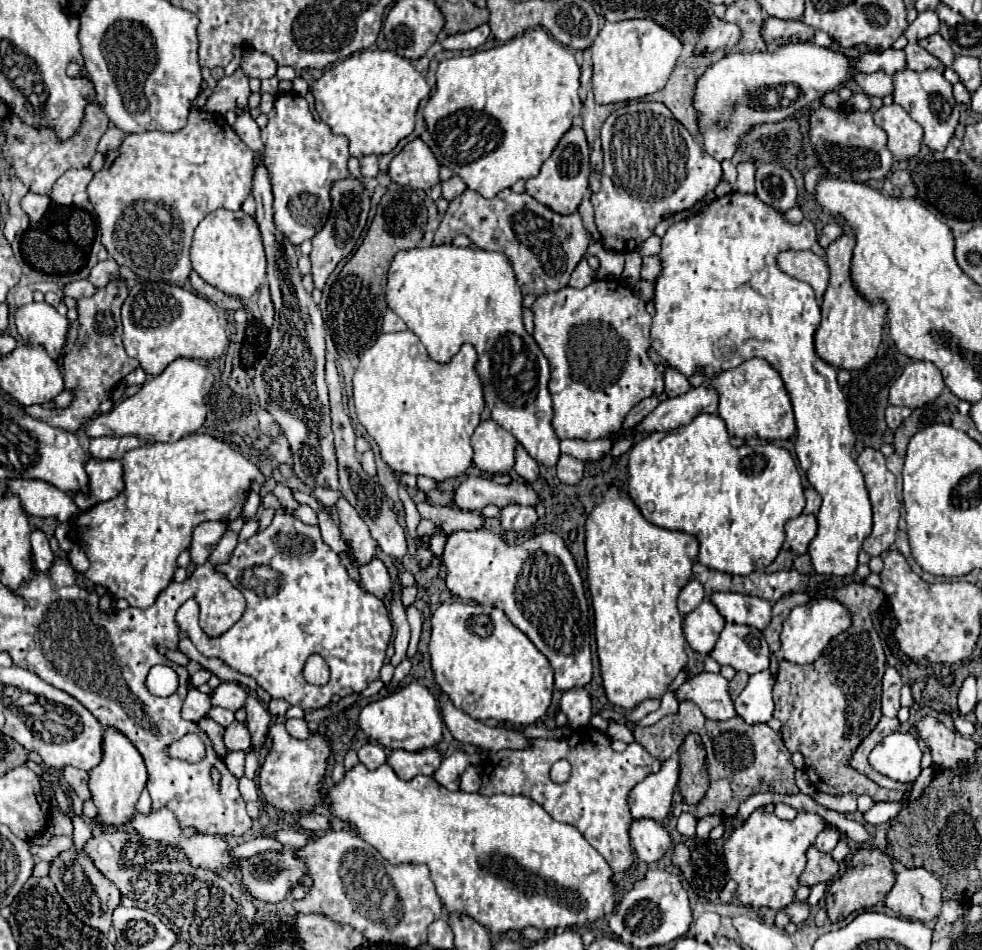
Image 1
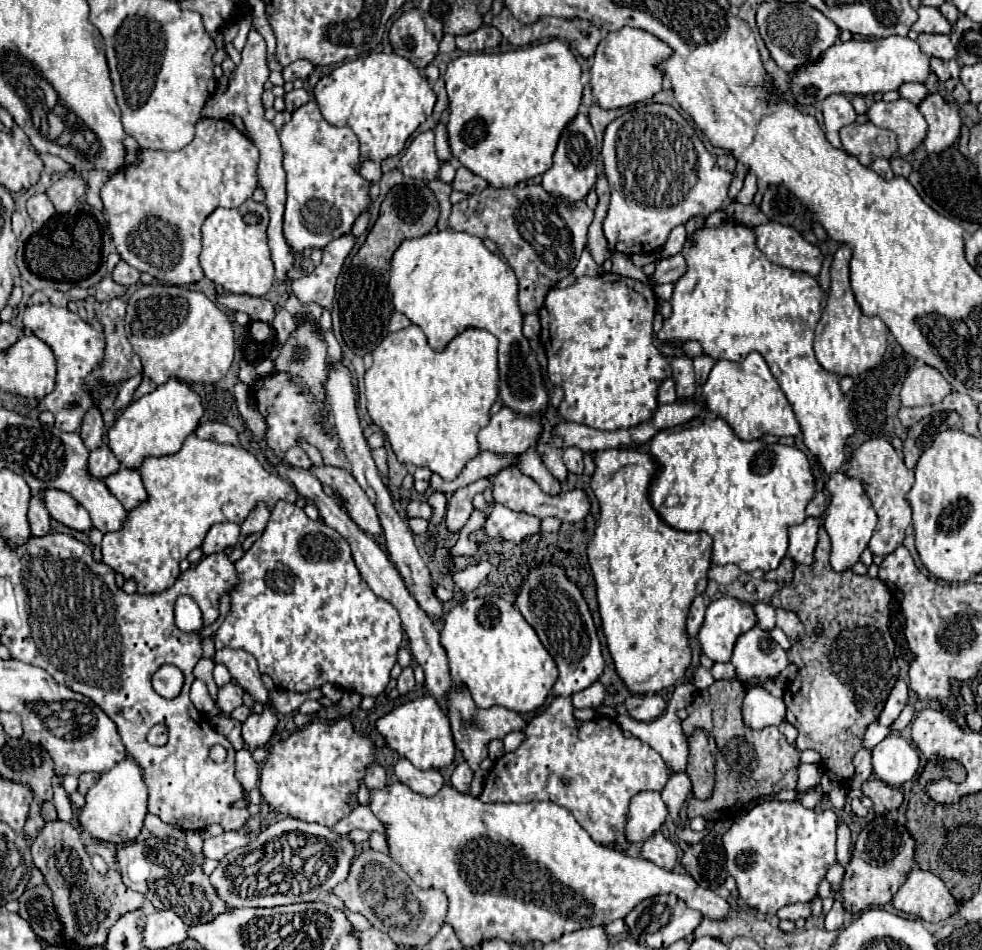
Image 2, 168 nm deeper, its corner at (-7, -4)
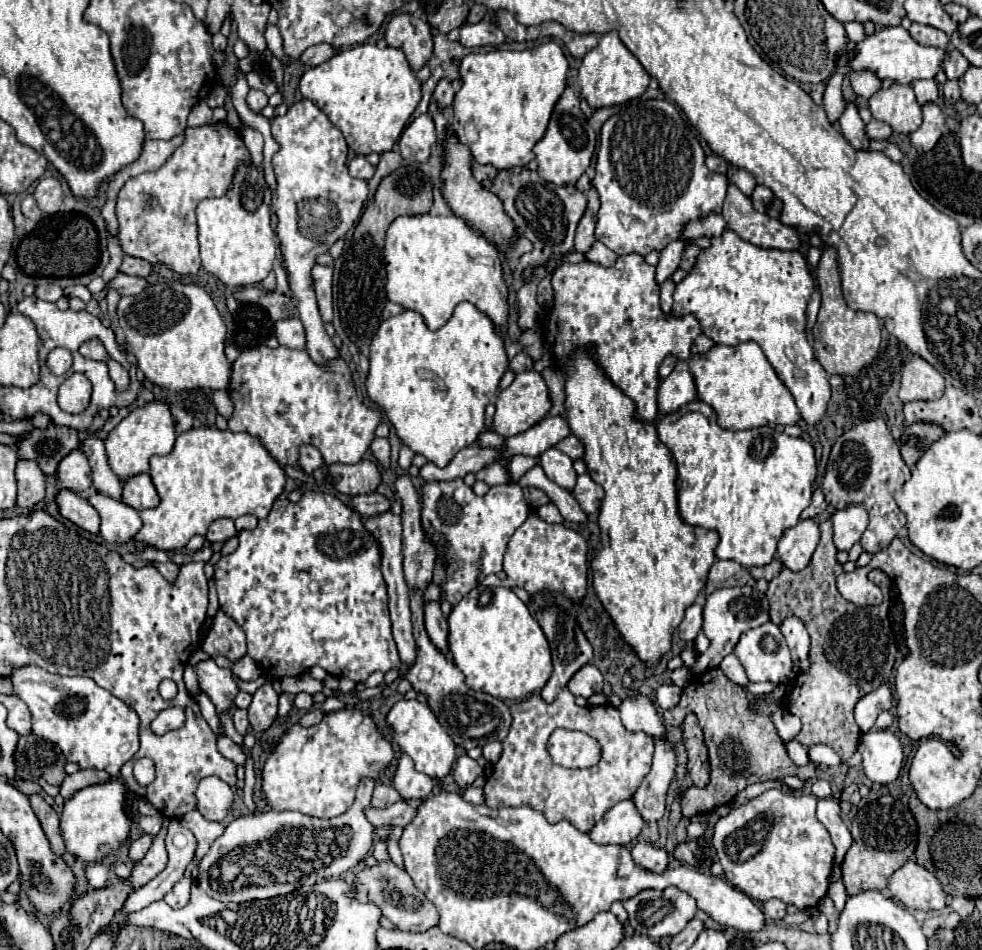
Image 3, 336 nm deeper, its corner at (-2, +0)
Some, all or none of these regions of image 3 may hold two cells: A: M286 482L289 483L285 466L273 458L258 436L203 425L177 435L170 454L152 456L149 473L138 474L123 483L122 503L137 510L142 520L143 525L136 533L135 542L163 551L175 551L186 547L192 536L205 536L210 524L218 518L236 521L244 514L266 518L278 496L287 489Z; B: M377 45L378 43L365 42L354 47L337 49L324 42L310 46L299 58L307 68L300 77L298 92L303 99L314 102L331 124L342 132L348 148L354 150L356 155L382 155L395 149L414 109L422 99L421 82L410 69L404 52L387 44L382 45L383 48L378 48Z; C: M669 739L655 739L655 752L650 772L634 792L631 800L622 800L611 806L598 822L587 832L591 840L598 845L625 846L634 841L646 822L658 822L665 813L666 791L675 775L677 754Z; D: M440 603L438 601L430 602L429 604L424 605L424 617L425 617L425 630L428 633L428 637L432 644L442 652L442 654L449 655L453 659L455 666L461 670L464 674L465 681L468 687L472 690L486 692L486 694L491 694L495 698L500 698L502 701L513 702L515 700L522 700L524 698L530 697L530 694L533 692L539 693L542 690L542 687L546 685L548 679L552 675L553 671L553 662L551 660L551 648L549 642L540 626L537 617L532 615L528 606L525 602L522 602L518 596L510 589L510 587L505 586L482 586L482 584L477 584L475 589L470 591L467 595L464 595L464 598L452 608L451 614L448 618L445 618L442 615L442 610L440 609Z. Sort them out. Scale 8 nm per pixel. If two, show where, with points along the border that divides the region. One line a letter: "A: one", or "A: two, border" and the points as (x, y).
A: two, border (149, 473), (159, 496), (159, 503), (155, 507), (138, 511)
B: two, border (339, 51), (328, 60), (307, 68)
C: two, border (631, 800), (634, 809), (644, 823)
D: two, border (447, 618), (447, 636), (449, 654)

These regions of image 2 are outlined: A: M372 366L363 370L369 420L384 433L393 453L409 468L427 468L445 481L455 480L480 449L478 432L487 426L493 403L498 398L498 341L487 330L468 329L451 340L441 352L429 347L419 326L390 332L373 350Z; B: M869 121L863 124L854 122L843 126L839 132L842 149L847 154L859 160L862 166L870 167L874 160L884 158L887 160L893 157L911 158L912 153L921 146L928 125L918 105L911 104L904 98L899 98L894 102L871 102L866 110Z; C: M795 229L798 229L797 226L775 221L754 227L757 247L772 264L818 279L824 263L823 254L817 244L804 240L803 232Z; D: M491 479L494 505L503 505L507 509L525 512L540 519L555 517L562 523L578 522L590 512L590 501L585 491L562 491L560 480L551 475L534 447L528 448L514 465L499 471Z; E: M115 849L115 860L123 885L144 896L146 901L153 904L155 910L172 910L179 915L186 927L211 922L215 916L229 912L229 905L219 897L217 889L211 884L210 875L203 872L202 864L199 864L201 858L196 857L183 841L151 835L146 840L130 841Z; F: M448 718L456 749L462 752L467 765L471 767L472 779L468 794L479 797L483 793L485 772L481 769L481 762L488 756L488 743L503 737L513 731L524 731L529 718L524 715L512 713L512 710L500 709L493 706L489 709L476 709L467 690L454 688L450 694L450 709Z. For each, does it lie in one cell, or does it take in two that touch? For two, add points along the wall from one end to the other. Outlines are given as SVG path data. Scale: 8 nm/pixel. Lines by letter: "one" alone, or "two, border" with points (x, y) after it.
A: one
B: two, border (869, 121), (879, 127), (889, 129), (895, 135), (897, 155)
C: one
D: two, border (514, 464), (547, 493), (556, 494), (562, 491)
E: one
F: one

